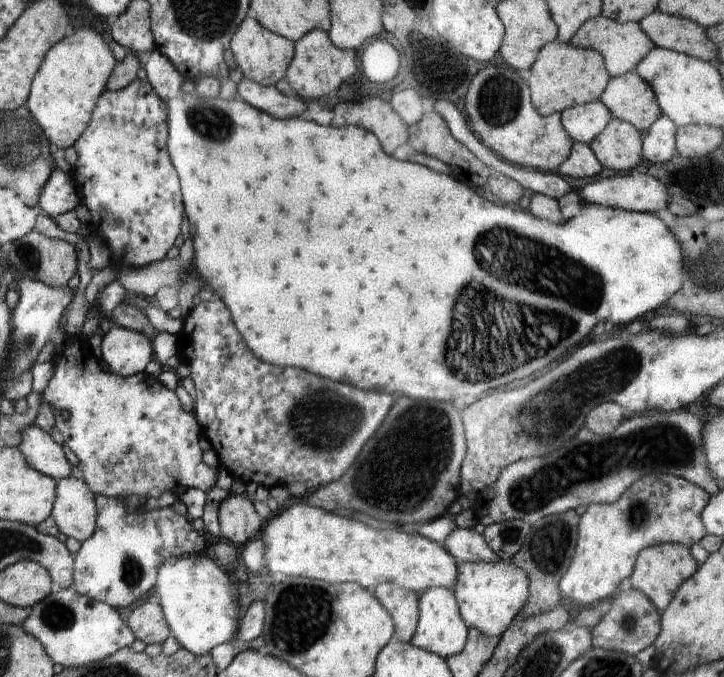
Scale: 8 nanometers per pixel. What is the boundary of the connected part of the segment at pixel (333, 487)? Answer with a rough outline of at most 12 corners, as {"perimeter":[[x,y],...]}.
{"perimeter":[[396,404],[360,450],[308,504],[400,528],[460,495],[462,416]]}

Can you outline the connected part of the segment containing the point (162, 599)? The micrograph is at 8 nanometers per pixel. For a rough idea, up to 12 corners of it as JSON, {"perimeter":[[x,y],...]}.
{"perimeter":[[170,558],[154,592],[181,647],[231,644],[240,594],[212,559]]}

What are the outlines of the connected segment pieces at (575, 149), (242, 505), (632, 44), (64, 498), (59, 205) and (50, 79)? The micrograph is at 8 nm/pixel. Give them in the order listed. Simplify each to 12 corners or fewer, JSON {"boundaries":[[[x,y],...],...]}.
{"boundaries":[[[573,142],[557,172],[573,178],[603,169],[589,144]],[[248,497],[219,506],[224,540],[243,547],[265,522]],[[600,15],[569,42],[594,49],[610,77],[636,69],[655,44],[639,22]],[[73,476],[57,481],[51,517],[82,543],[98,516],[95,495]],[[54,168],[39,205],[53,219],[79,204],[71,174]],[[94,27],[48,50],[25,106],[74,146],[116,63]]]}

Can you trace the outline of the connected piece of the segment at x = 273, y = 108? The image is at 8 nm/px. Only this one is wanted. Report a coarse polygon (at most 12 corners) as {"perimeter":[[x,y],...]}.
{"perimeter":[[246,77],[237,98],[274,118],[300,118],[309,103]]}

